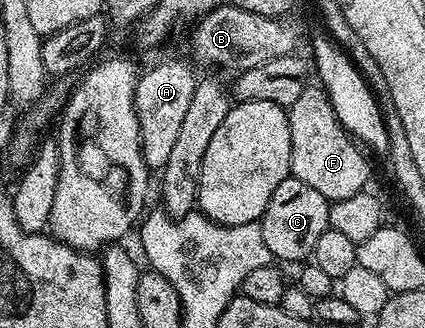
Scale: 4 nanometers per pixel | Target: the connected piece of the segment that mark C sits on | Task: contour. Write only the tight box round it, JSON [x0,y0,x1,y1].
[258,174,329,261]

